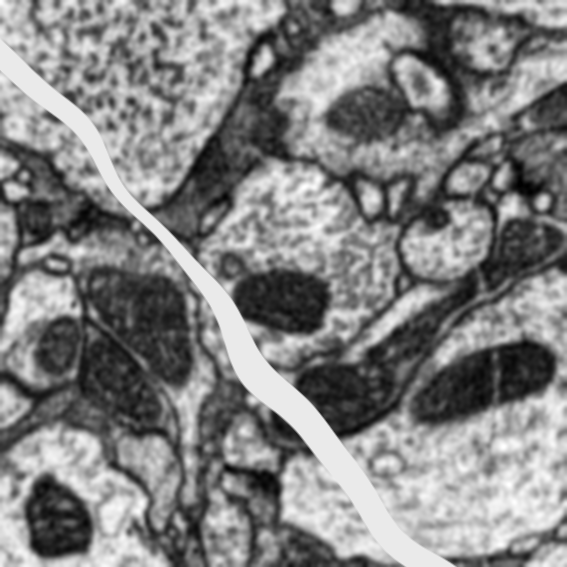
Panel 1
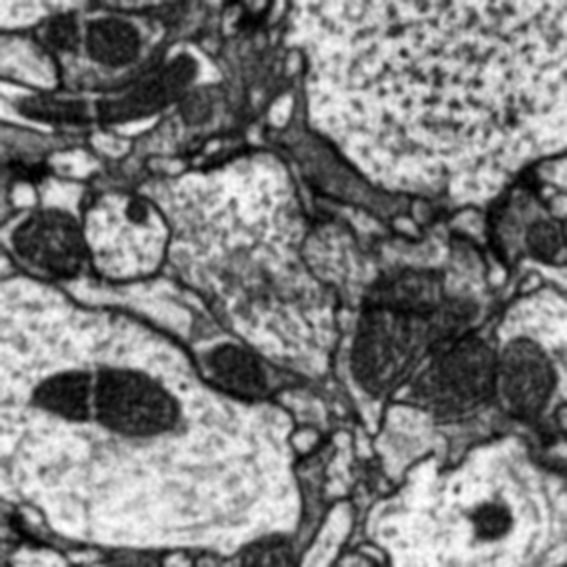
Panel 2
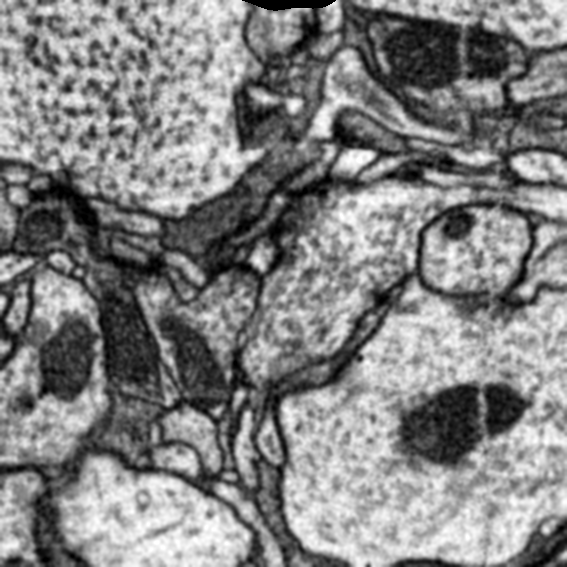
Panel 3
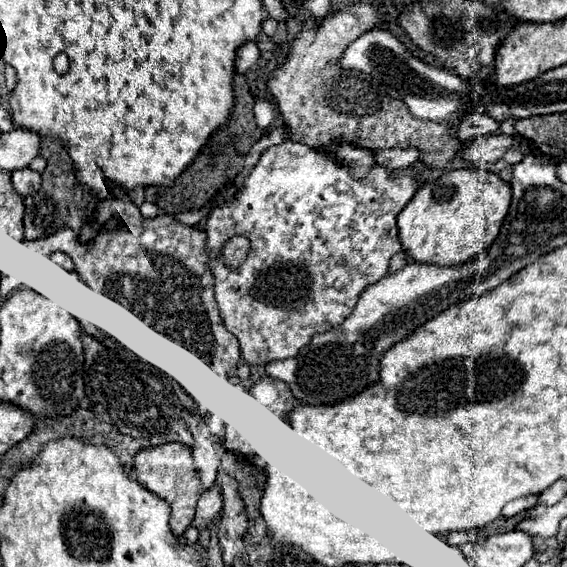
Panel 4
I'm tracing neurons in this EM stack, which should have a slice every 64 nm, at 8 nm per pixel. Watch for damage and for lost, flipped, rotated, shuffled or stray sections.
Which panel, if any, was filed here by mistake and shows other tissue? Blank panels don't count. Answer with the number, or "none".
none

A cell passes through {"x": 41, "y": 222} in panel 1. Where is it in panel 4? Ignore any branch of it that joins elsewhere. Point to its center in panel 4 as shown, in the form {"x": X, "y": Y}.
{"x": 61, "y": 202}

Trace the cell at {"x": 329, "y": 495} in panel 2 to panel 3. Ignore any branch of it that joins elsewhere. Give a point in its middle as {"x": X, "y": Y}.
{"x": 245, "y": 454}

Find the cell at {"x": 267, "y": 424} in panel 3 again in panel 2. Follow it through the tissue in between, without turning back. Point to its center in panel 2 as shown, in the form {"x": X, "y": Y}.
{"x": 305, "y": 441}

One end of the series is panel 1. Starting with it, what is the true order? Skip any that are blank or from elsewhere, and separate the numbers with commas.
1, 4, 2, 3

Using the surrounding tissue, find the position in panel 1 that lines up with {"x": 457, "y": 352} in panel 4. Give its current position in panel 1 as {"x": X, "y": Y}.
{"x": 479, "y": 349}

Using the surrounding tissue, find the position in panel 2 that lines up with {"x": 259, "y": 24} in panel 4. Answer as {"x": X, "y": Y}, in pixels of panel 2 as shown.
{"x": 286, "y": 27}

